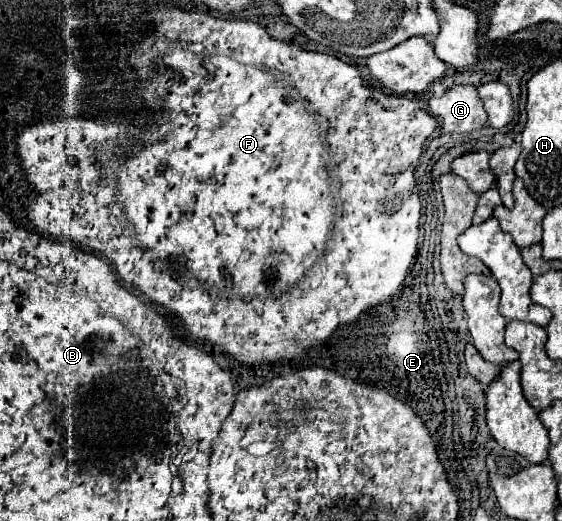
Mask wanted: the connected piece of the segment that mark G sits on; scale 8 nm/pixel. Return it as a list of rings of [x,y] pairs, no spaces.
[[[451,87],[443,97],[431,97],[427,103],[445,133],[469,133],[487,125],[487,113],[475,87]]]

